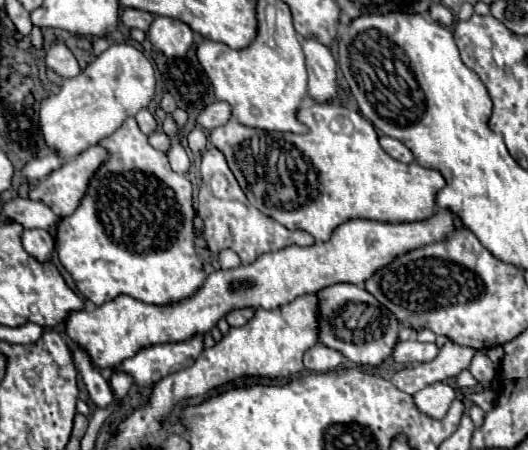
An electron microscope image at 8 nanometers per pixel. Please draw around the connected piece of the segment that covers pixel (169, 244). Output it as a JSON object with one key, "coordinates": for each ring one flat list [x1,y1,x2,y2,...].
{"coordinates":[[135,118,125,120,119,130,101,140,101,146,111,152,111,160,97,170,73,216,61,218,57,226,57,254,63,268,71,274,79,292,97,306,121,294,155,306,191,298,207,278,193,244,191,218,195,208,191,204,191,182,171,170,167,154,155,150,147,142,147,136,137,128]]}

